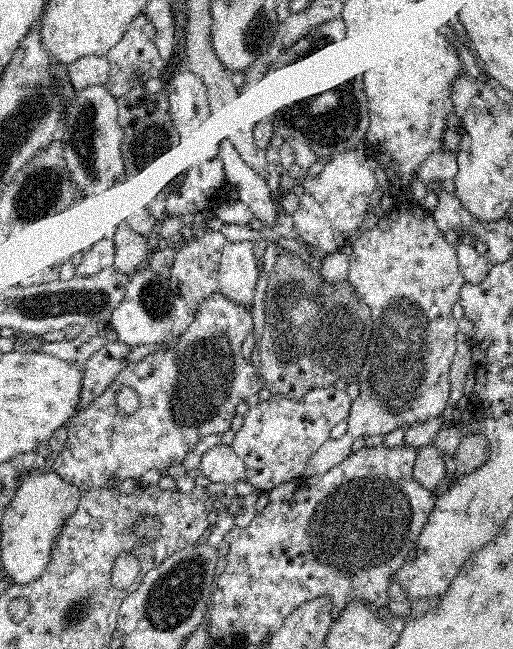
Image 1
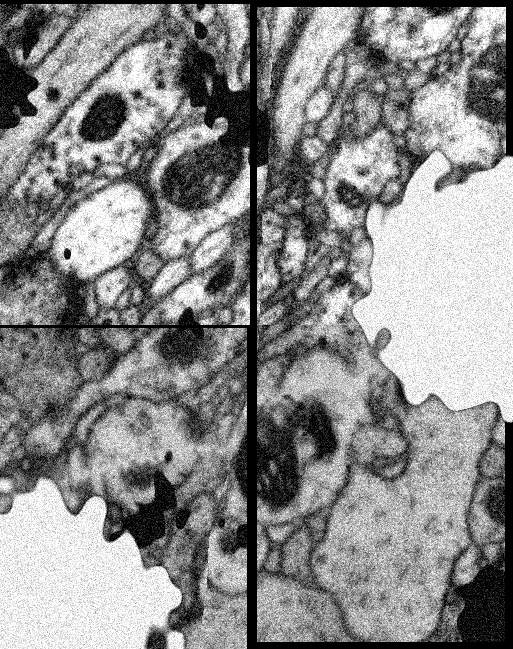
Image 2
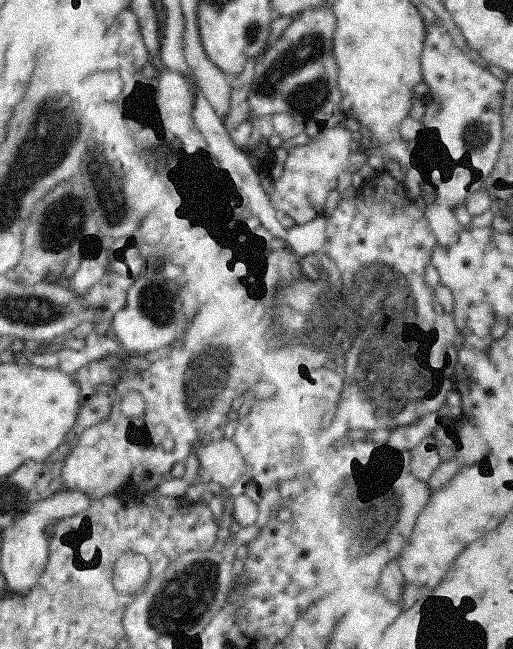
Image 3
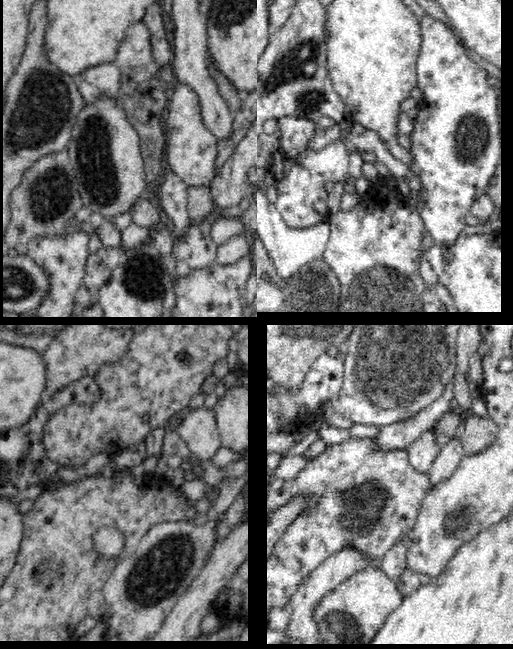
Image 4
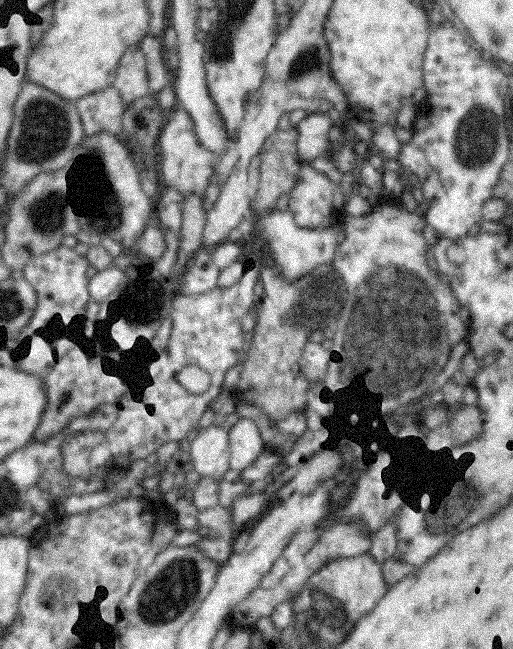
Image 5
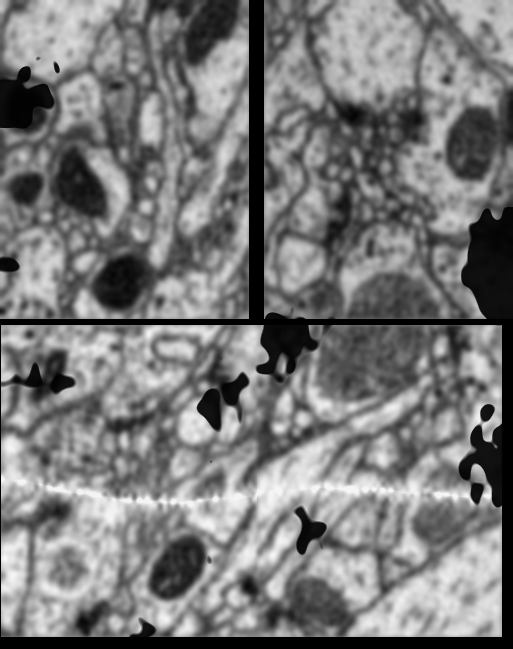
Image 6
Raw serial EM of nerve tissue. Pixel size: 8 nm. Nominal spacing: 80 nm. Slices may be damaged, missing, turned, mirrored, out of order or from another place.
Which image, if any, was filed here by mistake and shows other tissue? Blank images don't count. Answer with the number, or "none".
2

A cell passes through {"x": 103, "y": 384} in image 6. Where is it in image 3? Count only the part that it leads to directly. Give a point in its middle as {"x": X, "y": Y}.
{"x": 114, "y": 368}

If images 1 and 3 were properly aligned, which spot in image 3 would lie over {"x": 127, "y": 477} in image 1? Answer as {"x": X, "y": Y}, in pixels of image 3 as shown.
{"x": 133, "y": 484}

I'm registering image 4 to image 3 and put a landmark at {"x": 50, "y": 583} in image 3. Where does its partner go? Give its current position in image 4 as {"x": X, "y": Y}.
{"x": 28, "y": 557}

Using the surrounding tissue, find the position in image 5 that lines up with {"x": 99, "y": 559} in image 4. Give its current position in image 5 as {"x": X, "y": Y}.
{"x": 110, "y": 582}

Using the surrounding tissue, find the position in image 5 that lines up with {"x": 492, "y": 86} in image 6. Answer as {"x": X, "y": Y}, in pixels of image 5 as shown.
{"x": 493, "y": 79}

